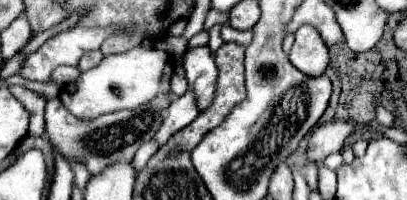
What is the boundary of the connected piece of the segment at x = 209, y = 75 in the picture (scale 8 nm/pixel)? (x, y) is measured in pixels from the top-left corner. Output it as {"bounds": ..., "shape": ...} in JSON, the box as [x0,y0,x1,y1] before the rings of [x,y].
{"bounds":[182,46,218,110],"shape":[[[208,46],[188,48],[184,54],[182,66],[186,70],[188,86],[192,86],[196,92],[198,108],[204,110],[206,106],[210,106],[214,98],[214,86],[216,86],[216,76],[218,76],[218,70],[216,70],[216,64]]]}

